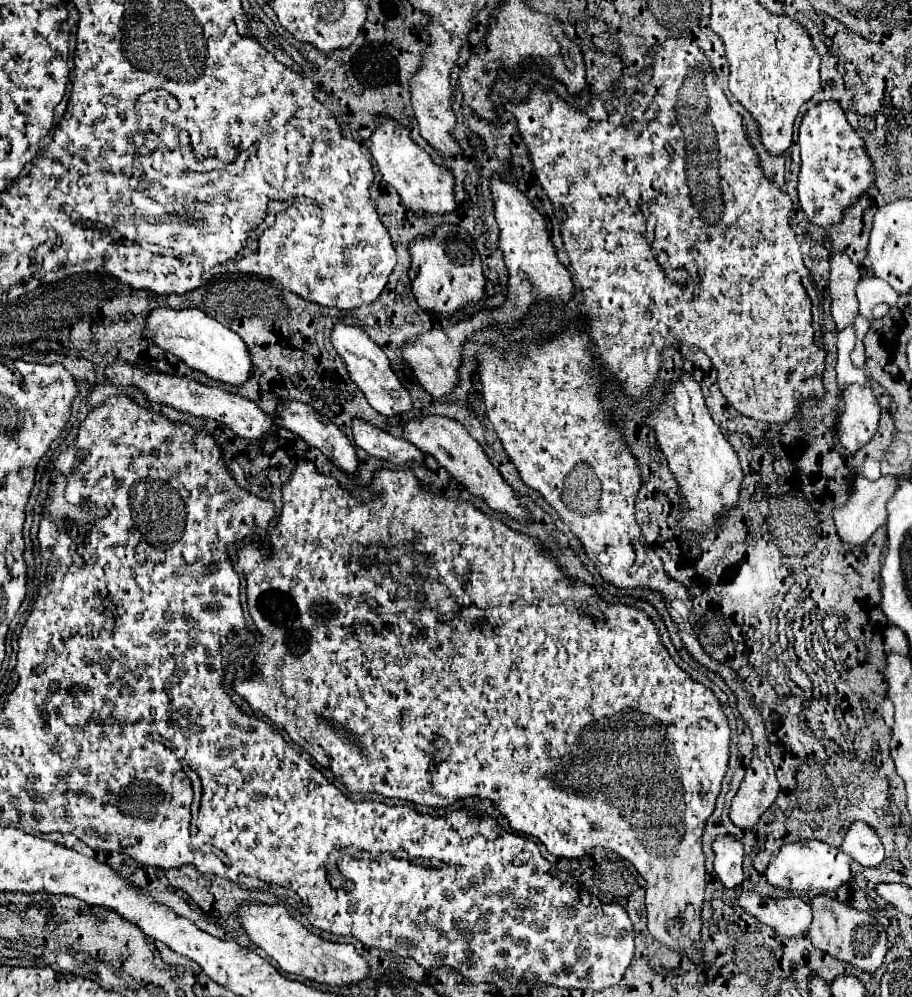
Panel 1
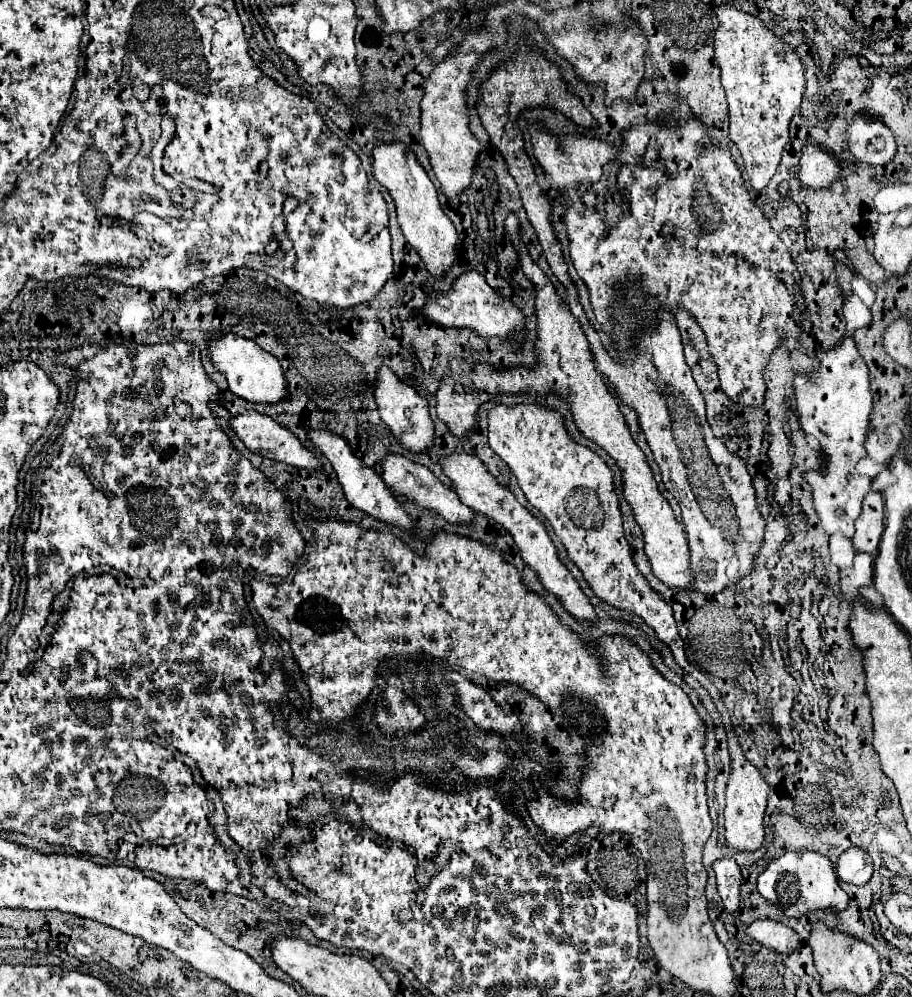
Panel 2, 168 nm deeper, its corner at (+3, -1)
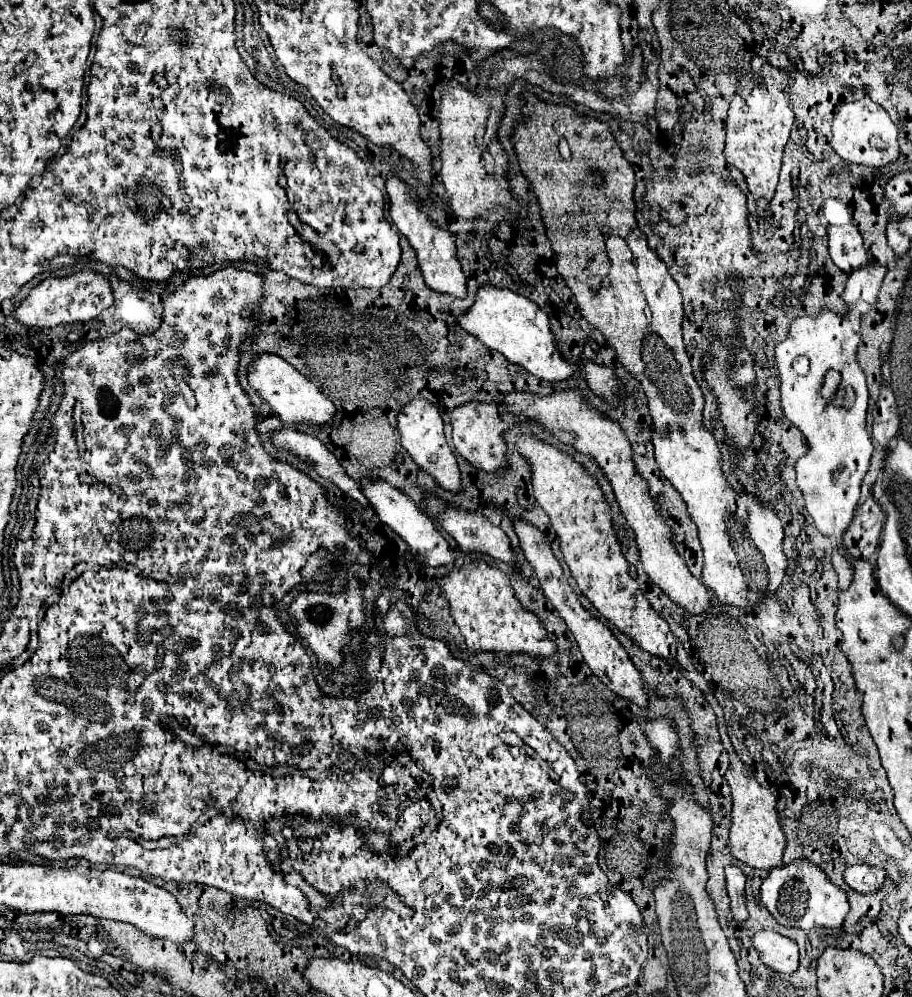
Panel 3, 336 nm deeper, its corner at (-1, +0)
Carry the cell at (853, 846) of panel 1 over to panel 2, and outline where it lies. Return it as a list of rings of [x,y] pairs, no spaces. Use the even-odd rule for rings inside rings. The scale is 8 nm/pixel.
[[[851,848],[851,850],[847,850],[847,852],[843,852],[839,856],[837,876],[843,882],[861,886],[861,884],[869,882],[871,874],[873,874],[873,862],[871,862],[871,858],[863,850]]]

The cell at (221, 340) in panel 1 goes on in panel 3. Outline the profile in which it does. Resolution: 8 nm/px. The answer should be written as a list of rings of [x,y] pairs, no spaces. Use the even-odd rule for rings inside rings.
[[[255,353],[253,361],[247,371],[247,381],[251,389],[263,397],[263,401],[273,409],[275,415],[285,425],[295,425],[295,423],[309,423],[309,425],[323,425],[331,421],[335,413],[335,405],[305,377],[301,375],[293,365],[289,365],[283,357],[273,355],[273,353]]]

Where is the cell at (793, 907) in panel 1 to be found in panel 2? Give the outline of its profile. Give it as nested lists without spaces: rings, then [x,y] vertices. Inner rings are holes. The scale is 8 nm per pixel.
[[[757,920],[747,928],[747,934],[781,956],[789,956],[799,948],[797,932],[775,920]]]

